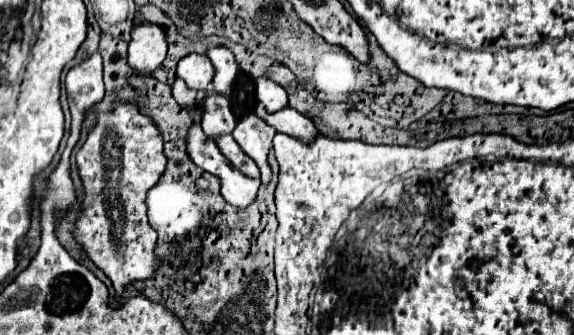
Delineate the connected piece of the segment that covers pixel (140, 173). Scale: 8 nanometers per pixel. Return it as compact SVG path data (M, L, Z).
M116 100L110 112L98 112L94 128L88 130L88 138L76 154L78 176L84 186L84 198L80 202L80 214L74 222L74 238L86 252L86 256L112 280L114 300L122 298L126 286L138 280L148 280L158 270L160 262L154 256L156 232L146 218L146 192L160 180L166 170L166 154L162 150L162 134L150 116L142 114L134 102Z

